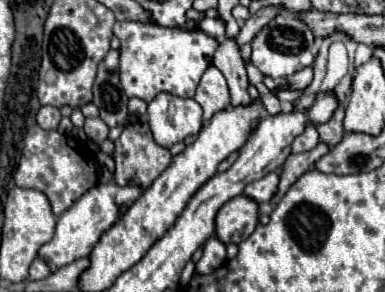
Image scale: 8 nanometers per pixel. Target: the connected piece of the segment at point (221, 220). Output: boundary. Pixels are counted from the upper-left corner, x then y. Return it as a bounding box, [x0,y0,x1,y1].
[216,196,258,244]

